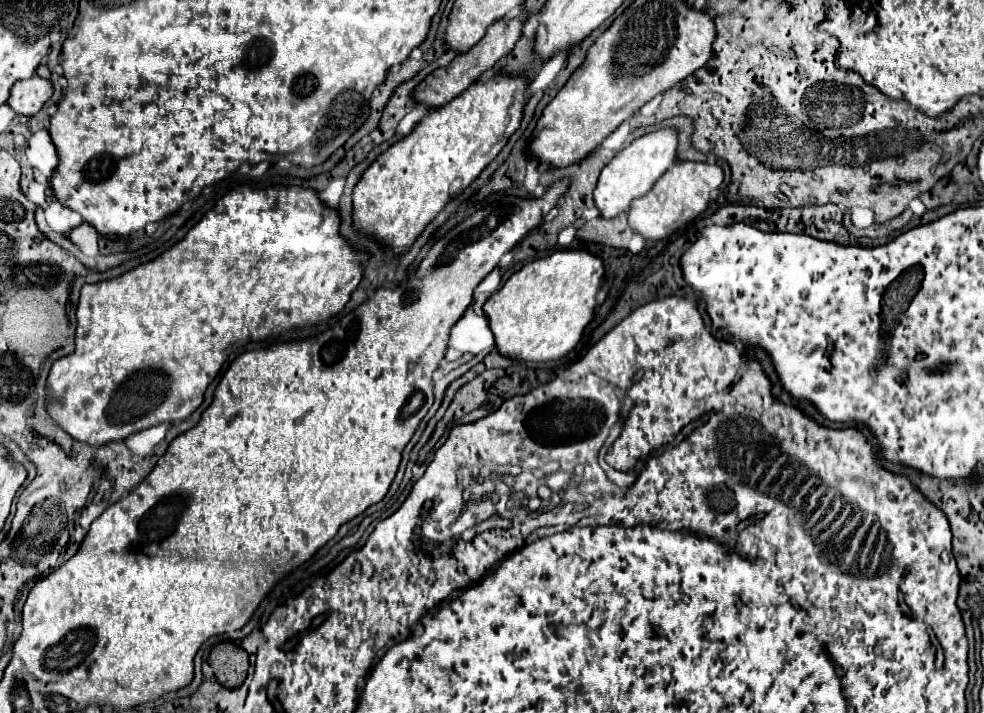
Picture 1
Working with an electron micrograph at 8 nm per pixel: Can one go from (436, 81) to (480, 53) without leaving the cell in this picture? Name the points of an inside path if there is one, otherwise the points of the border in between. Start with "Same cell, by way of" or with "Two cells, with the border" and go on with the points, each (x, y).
Same cell, by way of (442, 79)

